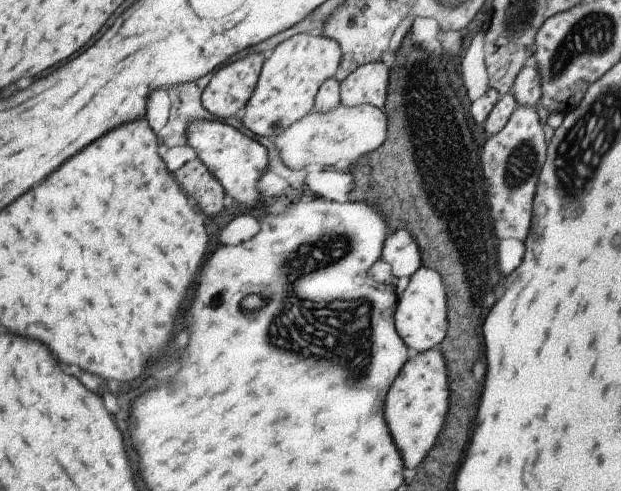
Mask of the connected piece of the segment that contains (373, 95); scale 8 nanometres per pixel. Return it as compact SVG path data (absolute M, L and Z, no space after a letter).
M369 62L357 67L340 81L340 105L371 104L382 109L389 76L390 68L383 62Z

